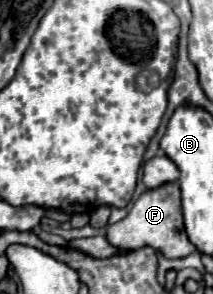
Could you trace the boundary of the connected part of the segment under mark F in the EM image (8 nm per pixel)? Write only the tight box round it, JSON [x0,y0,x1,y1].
[105,183,195,259]

